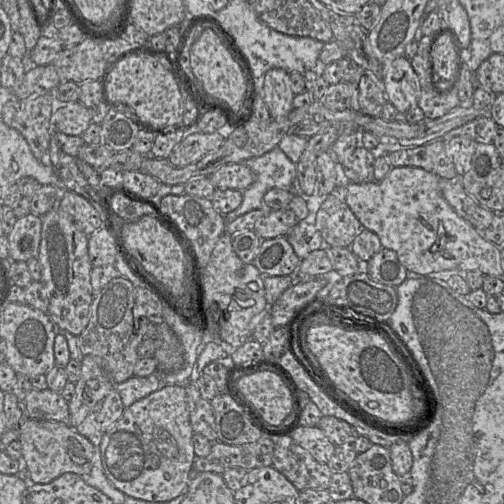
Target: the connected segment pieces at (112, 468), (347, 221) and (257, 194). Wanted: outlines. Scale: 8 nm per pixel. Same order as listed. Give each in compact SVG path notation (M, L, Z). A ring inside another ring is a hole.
M167 385L140 399L124 410L121 418L102 436L100 457L109 482L124 494L147 502L167 502L185 490L193 478L196 458L185 386Z
M339 187L323 198L315 214L315 227L326 246L337 248L349 248L363 230L345 202L343 188Z
M278 147L243 162L254 173L250 186L242 191L241 205L223 216L225 222L259 209L263 205L265 193L271 189L290 189L296 179L296 164Z

